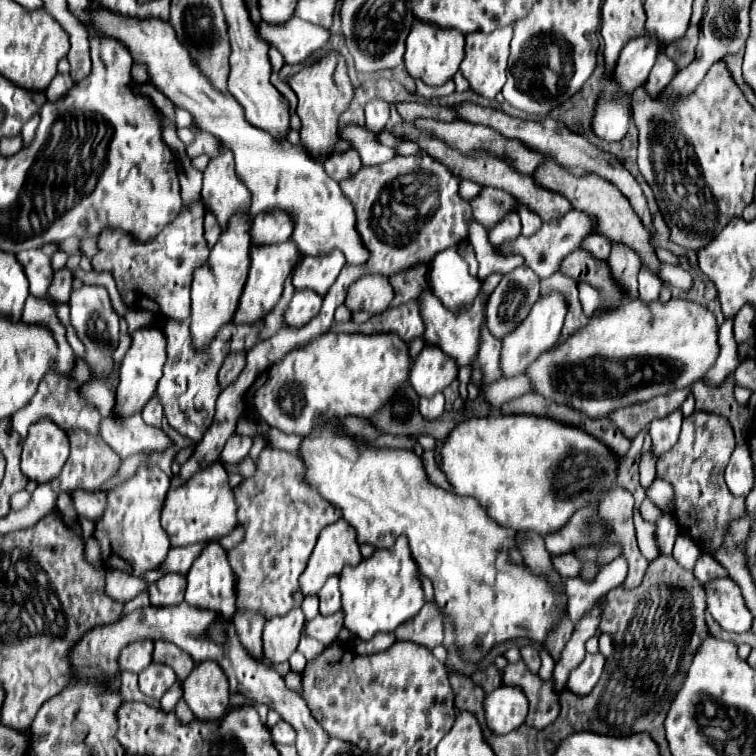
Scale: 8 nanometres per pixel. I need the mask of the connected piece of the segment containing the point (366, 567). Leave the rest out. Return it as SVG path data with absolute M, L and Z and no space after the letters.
M400 535L392 549L376 549L372 557L362 559L356 567L344 567L340 573L340 593L346 615L344 627L362 641L370 641L380 631L394 631L406 617L416 615L426 601L418 563L412 559L408 539Z

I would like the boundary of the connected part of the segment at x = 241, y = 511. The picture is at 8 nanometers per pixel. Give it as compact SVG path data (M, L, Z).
M266 445L258 457L256 473L250 479L242 481L242 489L232 489L234 499L238 505L238 523L244 527L244 539L234 549L228 551L228 563L236 575L236 607L258 611L266 619L276 615L286 615L290 609L302 605L302 591L298 577L306 569L306 563L310 559L310 553L316 545L318 533L338 521L340 509L322 499L316 491L310 491L304 483L298 483L298 459L294 459L292 453L274 449Z

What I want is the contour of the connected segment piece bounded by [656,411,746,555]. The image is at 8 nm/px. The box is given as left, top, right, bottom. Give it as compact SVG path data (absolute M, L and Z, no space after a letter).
M694 411L684 417L682 433L676 445L660 455L658 459L658 477L666 479L674 489L674 511L672 519L676 521L680 533L690 535L704 553L716 553L728 533L728 525L740 517L746 517L746 497L736 497L724 483L722 471L734 449L734 431L722 415Z

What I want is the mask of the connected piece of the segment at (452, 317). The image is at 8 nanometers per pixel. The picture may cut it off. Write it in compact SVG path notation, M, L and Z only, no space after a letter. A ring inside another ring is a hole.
M492 273L490 277L482 280L482 291L478 295L478 299L474 301L474 307L470 307L470 311L460 311L460 313L454 313L450 309L446 309L442 305L442 301L432 293L432 289L424 289L422 295L418 297L418 303L420 303L420 315L422 315L422 321L424 321L424 339L436 347L440 347L442 351L446 351L450 357L456 359L456 363L460 367L468 365L470 361L474 361L474 373L472 373L472 381L476 385L480 385L480 373L478 373L478 365L476 365L476 339L478 339L478 331L480 331L480 323L482 323L482 301L484 297L491 295L492 289L500 283L502 275L500 273Z

